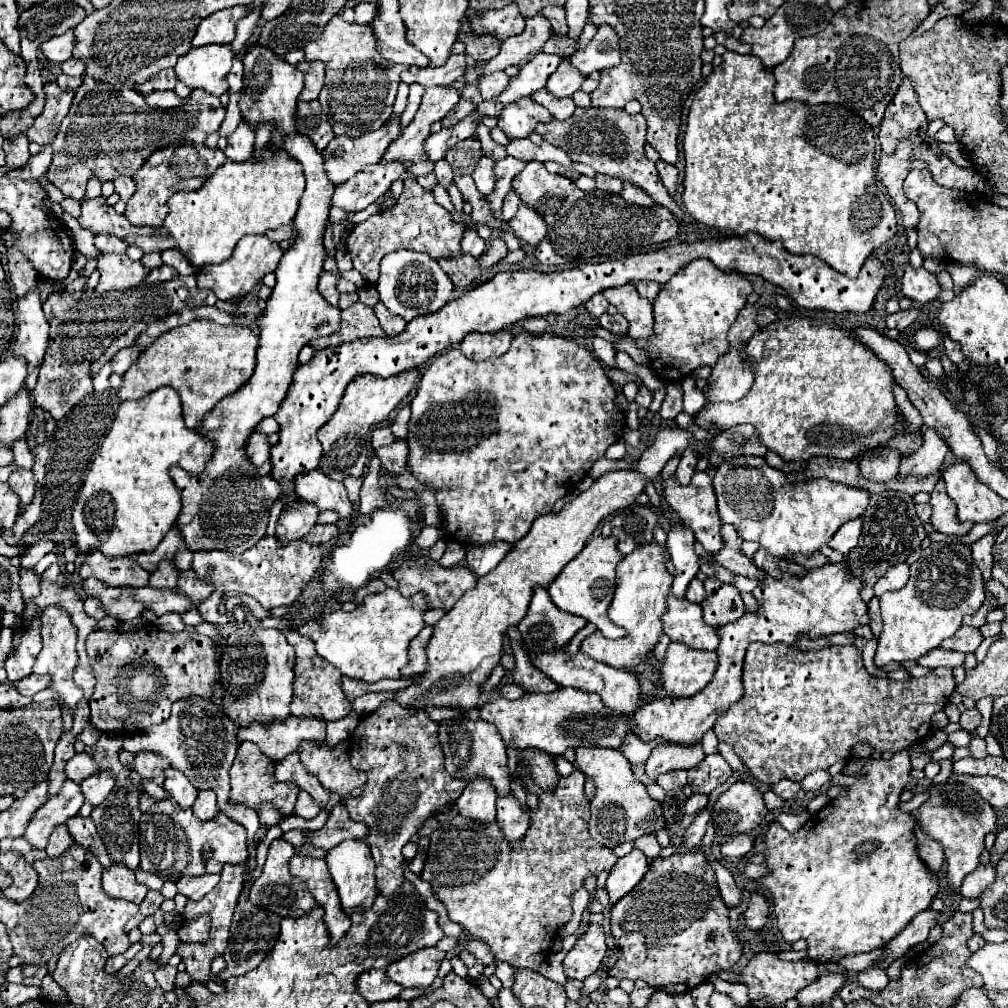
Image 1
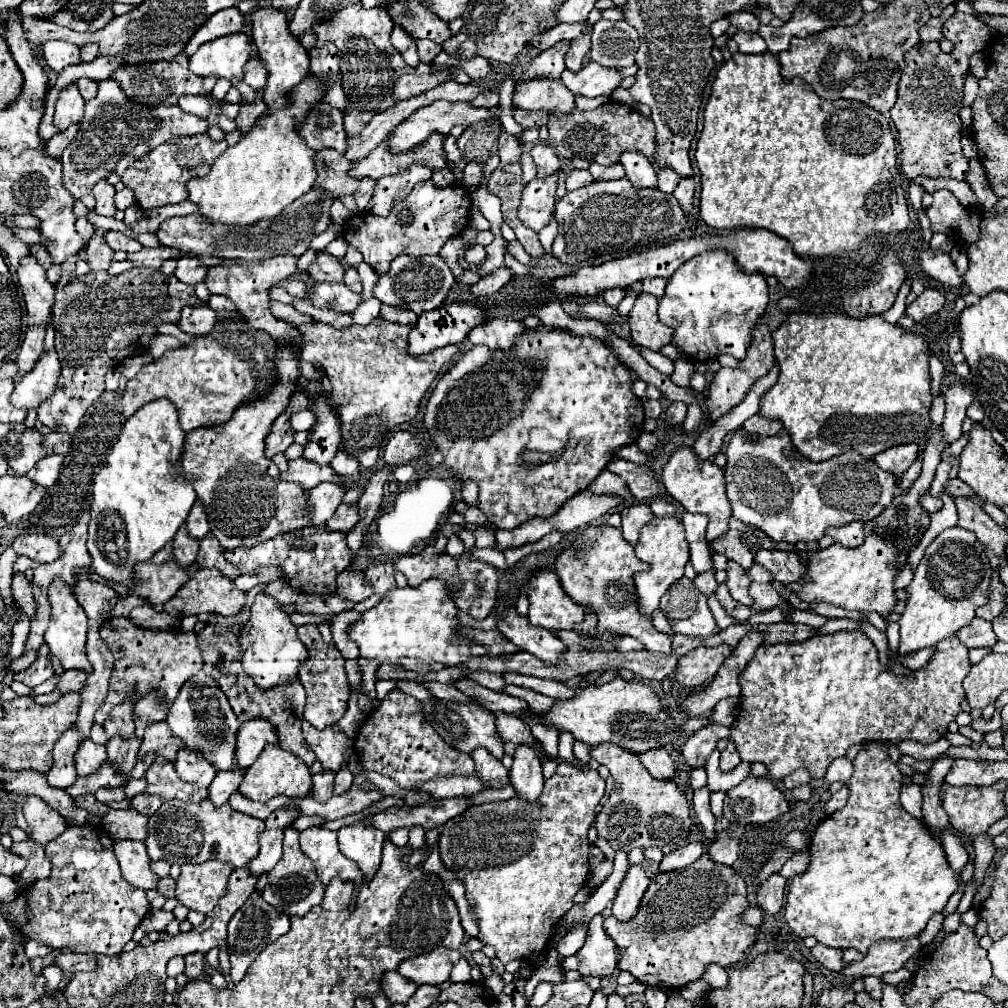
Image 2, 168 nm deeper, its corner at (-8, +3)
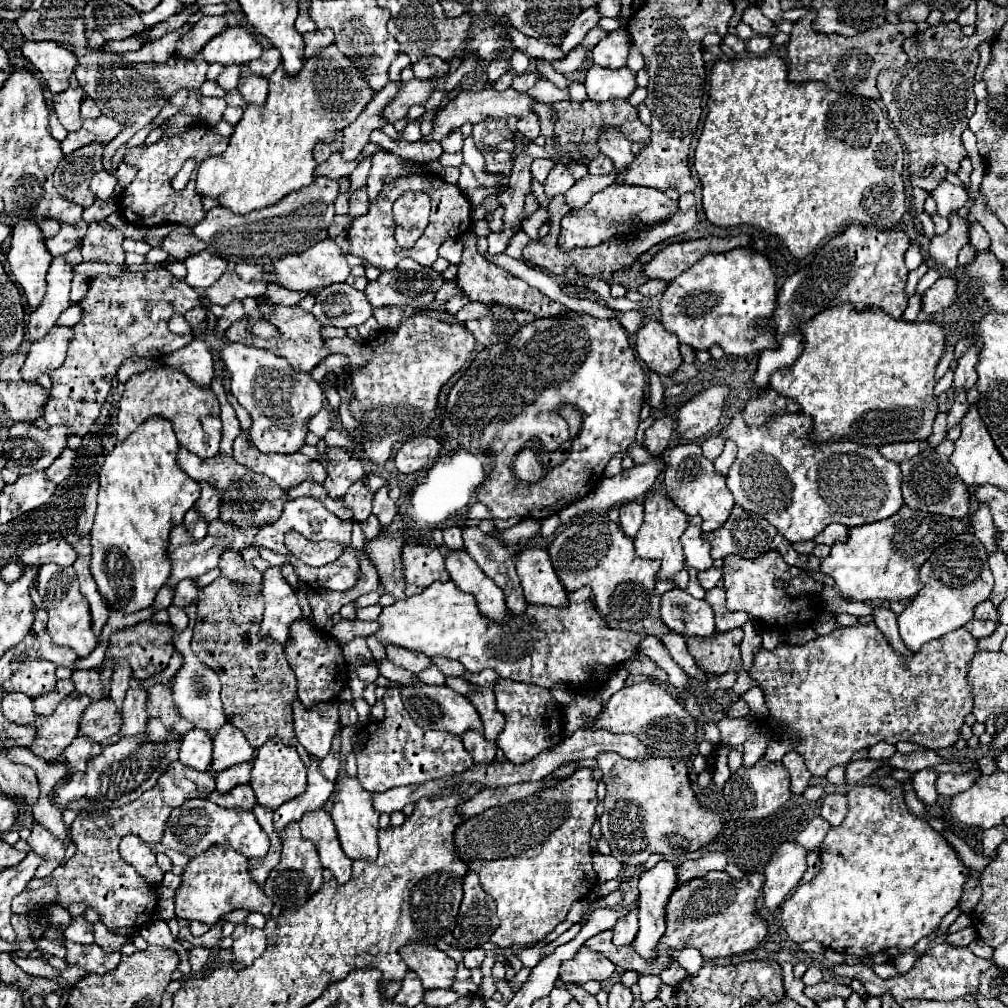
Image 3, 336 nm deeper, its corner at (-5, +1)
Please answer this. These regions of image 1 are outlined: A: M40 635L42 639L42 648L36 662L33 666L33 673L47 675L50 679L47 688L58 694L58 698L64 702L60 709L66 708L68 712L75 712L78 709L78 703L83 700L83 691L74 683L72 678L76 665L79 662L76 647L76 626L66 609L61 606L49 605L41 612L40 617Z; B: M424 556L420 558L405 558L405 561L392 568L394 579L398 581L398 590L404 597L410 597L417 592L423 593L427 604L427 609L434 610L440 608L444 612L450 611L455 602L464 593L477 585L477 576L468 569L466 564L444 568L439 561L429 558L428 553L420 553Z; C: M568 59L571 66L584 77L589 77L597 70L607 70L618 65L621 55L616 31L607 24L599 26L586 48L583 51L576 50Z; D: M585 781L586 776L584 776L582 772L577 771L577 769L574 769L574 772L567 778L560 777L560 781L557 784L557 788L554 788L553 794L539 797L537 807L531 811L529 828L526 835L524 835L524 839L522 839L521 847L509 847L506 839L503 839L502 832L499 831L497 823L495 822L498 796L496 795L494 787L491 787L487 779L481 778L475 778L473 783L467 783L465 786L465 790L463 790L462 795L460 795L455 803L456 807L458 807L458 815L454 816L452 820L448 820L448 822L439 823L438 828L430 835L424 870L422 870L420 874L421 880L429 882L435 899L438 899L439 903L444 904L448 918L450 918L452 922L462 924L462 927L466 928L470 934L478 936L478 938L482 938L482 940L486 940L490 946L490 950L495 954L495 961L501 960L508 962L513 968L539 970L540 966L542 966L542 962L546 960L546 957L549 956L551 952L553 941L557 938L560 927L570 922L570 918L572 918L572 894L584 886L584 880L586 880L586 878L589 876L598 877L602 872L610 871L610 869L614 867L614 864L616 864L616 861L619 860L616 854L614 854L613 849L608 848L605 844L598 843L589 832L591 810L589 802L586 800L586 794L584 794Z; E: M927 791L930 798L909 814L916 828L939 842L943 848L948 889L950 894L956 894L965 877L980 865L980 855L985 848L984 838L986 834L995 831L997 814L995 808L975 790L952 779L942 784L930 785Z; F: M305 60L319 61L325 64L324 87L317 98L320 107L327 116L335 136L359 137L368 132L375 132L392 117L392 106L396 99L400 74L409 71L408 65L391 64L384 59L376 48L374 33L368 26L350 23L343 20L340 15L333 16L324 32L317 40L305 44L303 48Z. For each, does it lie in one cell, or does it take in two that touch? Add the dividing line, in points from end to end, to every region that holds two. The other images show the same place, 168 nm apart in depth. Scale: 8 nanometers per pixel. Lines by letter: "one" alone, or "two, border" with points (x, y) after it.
A: one
B: one
C: one
D: two, border (458, 815), (481, 823), (494, 822)
E: one
F: one

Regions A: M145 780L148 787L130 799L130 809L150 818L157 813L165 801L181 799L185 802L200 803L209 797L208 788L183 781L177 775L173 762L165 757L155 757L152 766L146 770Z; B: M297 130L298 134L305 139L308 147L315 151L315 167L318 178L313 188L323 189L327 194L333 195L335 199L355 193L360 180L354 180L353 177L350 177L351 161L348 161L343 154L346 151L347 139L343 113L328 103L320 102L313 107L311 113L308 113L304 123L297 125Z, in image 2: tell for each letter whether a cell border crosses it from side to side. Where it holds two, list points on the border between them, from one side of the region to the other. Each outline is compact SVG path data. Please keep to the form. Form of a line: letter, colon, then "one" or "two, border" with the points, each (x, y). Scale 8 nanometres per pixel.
A: one
B: two, border (315, 151), (321, 148), (334, 148), (342, 154)

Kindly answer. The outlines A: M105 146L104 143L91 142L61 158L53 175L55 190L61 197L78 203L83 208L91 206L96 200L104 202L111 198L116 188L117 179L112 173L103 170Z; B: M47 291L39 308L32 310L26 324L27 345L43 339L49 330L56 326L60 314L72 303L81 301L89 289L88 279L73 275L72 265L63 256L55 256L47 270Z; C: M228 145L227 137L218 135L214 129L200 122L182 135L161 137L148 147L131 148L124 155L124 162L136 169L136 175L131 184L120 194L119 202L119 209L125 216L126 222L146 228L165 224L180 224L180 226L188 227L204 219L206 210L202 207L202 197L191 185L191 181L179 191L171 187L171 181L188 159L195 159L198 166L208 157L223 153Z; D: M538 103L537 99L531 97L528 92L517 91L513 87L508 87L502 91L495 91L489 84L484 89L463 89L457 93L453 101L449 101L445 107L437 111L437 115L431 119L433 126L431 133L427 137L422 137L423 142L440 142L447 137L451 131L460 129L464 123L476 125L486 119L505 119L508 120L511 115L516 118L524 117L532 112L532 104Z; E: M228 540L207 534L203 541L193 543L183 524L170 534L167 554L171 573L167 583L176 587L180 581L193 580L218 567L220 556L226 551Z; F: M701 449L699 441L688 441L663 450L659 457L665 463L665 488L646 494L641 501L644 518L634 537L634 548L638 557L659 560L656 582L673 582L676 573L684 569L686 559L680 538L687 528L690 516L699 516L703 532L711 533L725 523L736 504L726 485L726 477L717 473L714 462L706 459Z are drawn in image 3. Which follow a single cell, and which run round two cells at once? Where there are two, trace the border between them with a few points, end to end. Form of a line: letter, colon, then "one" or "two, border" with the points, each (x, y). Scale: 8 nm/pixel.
A: two, border (102, 170), (98, 170), (89, 182), (89, 189), (96, 199)
B: two, border (74, 275), (70, 280), (69, 288), (69, 297), (73, 302)
C: one
D: one
E: one
F: two, border (664, 490), (676, 504), (689, 516)

